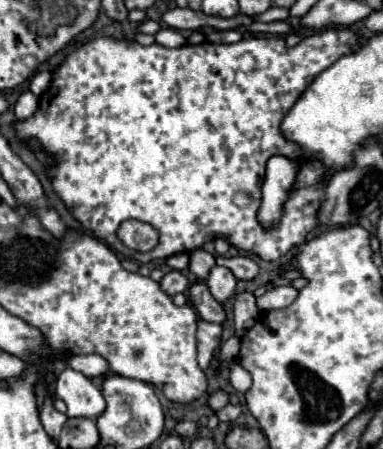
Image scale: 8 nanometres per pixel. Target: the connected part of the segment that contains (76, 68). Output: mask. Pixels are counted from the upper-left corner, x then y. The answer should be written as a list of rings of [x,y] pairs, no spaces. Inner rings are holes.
[[[338,27],[314,33],[296,47],[286,47],[284,37],[252,37],[232,45],[204,41],[178,49],[168,49],[158,43],[144,47],[136,41],[100,37],[64,59],[54,71],[48,91],[40,97],[36,115],[16,123],[16,135],[20,141],[38,137],[44,149],[54,153],[58,163],[48,169],[54,191],[86,231],[92,229],[94,235],[102,237],[114,251],[128,259],[146,265],[154,259],[166,259],[186,251],[192,253],[208,239],[222,237],[236,249],[252,251],[264,261],[276,261],[296,245],[302,245],[318,229],[318,211],[328,185],[328,169],[314,157],[306,157],[304,161],[302,149],[282,137],[280,123],[316,75],[358,47],[360,35]],[[272,155],[296,159],[306,163],[306,167],[298,169],[278,227],[262,227],[256,215],[262,201],[266,161]],[[240,189],[252,197],[246,209],[232,203],[232,195]],[[126,219],[150,223],[158,231],[158,245],[148,253],[128,249],[116,237],[120,223]]]

